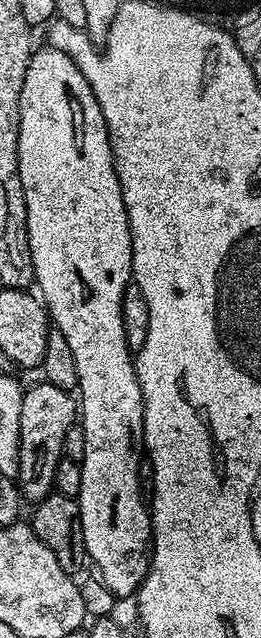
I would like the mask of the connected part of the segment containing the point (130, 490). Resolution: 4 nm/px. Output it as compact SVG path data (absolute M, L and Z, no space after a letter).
M51 46L33 51L32 61L26 70L26 82L22 82L20 95L20 137L18 138L18 170L22 178L22 190L26 198L26 218L28 219L28 241L30 242L30 258L34 262L34 284L38 295L48 309L51 323L64 335L70 345L70 354L74 354L74 363L78 365L78 416L84 425L86 434L86 450L84 459L80 461L82 470L82 490L78 497L80 505L80 521L82 522L82 538L84 550L90 564L96 567L95 575L117 598L135 597L140 583L146 578L150 563L150 545L152 543L152 518L146 496L140 493L142 485L142 452L138 445L144 439L144 407L142 394L136 377L134 353L126 346L126 330L122 326L122 294L132 279L132 239L126 206L122 198L122 186L116 173L116 160L112 156L112 140L108 136L108 127L104 121L102 110L92 93L92 87L86 82L82 70L62 50Z

